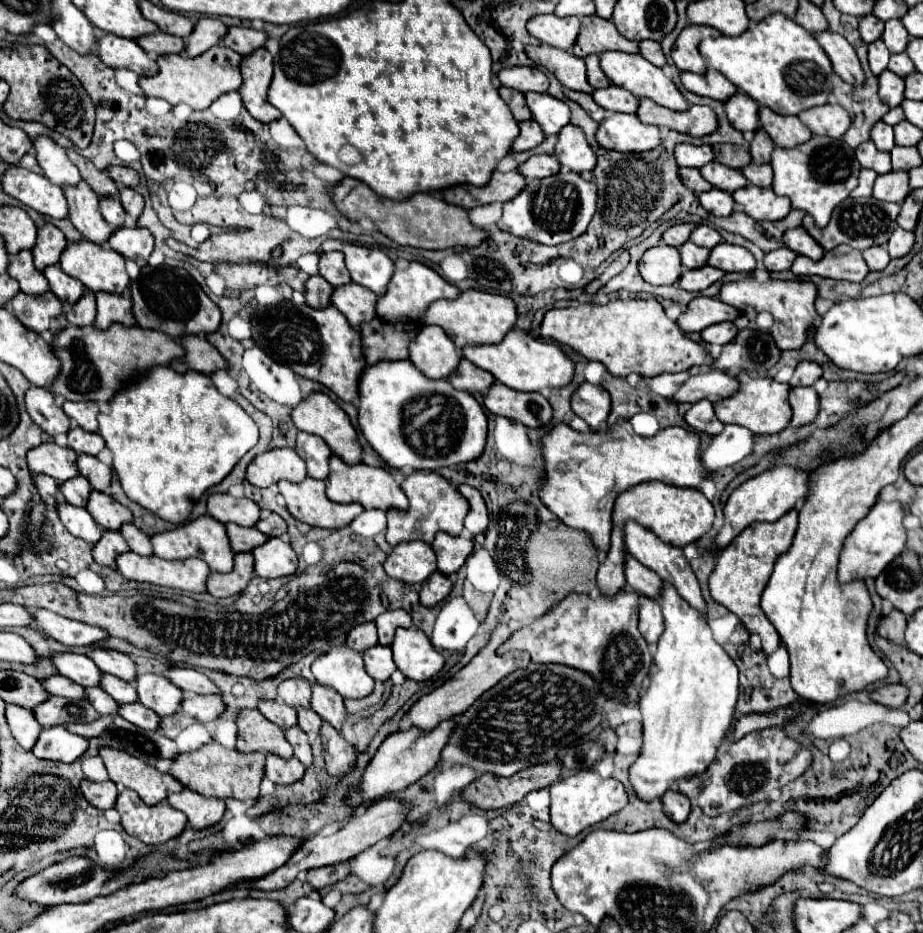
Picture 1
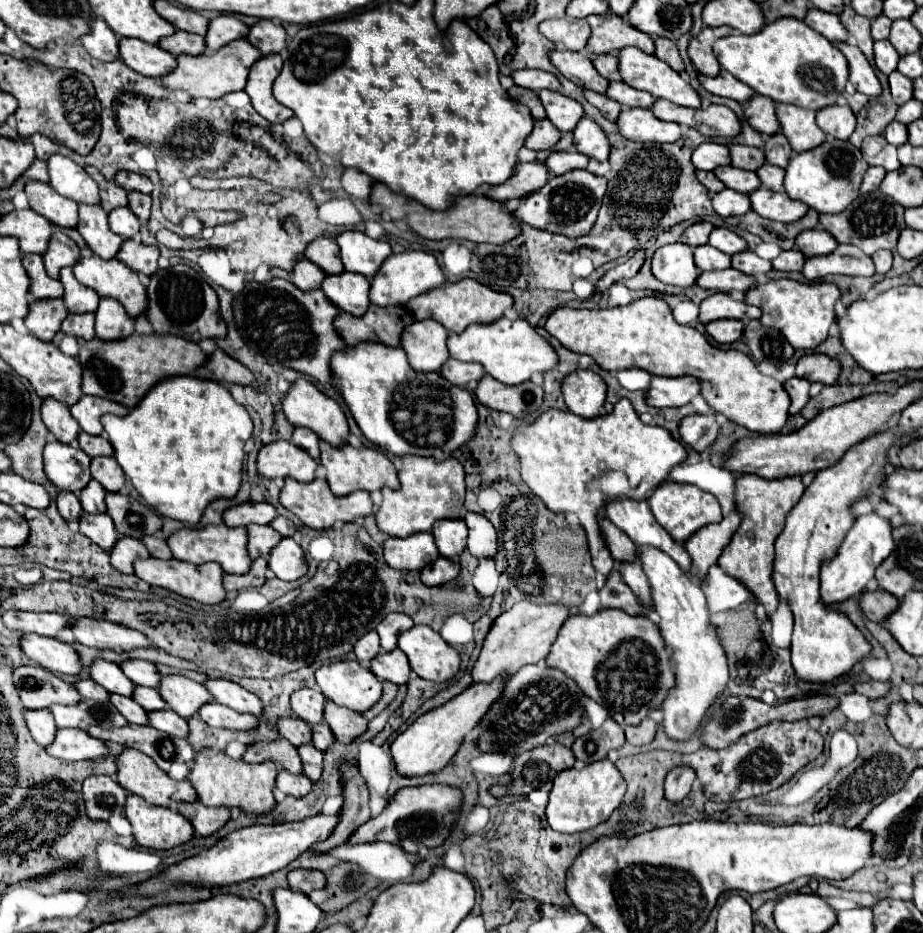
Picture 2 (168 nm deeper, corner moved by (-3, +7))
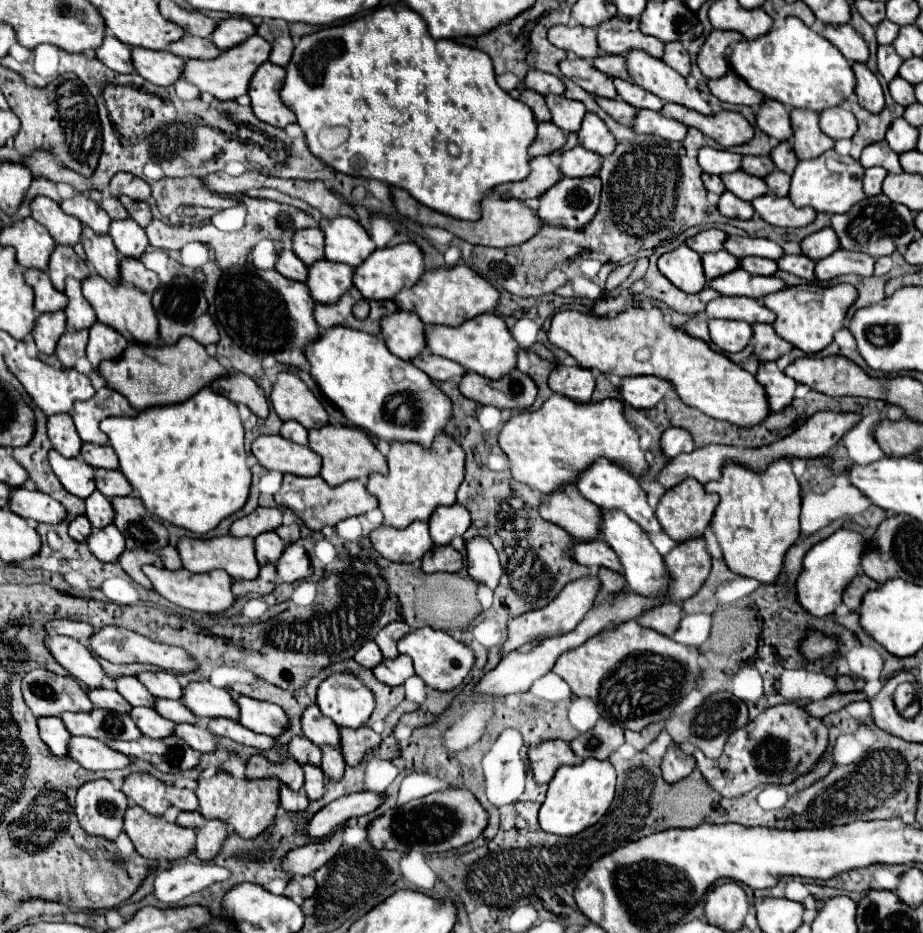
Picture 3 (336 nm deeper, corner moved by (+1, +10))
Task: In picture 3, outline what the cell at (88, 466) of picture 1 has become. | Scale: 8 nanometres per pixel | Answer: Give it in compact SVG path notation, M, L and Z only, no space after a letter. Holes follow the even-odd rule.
M108 469L96 471L96 489L108 499L126 497L132 493L132 485L128 483L128 479L124 479L120 471L108 471Z

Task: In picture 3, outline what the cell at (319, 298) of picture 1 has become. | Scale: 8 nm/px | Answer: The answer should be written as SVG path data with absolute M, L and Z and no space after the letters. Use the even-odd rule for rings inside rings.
M282 249L280 255L278 255L278 261L276 261L276 271L280 275L284 275L286 279L292 279L292 281L302 281L306 279L308 271L306 271L306 265L296 257L296 253L292 249Z

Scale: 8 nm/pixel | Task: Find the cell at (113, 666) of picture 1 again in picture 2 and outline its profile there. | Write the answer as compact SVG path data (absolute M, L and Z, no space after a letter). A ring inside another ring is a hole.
M124 660L120 662L120 670L124 670L124 674L134 682L134 684L140 684L140 686L148 686L148 688L156 688L158 686L158 680L160 680L160 674L156 670L156 666L152 662L146 662L146 660Z

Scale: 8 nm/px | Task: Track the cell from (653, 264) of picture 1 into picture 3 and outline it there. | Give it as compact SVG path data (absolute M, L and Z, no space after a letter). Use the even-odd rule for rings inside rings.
M682 245L658 259L660 273L684 293L700 293L706 287L702 271L702 255Z

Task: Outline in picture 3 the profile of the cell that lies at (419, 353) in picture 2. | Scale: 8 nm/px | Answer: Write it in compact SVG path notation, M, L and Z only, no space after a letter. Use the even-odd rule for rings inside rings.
M396 311L382 319L380 337L392 355L410 361L426 349L424 341L424 323L420 317L408 311Z

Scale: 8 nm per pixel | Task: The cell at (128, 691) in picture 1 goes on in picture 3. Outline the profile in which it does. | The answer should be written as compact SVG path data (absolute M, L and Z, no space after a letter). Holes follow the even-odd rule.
M156 699L156 711L174 721L174 723L190 723L196 725L198 719L196 715L192 715L192 711L182 703L182 701L170 701L170 699Z

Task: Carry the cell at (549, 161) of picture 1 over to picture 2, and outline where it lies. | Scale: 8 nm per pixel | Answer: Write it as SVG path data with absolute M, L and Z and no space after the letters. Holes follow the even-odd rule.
M562 150L562 152L550 152L544 164L552 176L560 176L576 168L586 168L588 158L576 150Z

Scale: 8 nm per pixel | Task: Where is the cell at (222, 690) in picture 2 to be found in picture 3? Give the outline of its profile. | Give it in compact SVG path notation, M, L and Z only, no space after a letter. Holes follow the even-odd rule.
M236 697L240 707L240 723L256 733L270 735L278 739L288 729L288 715L282 711L282 707L266 701L256 701L250 697Z

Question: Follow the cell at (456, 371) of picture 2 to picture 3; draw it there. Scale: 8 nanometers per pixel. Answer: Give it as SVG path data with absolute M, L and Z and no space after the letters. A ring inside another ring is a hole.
M424 351L422 355L418 355L410 363L414 367L420 367L434 381L448 381L448 379L456 379L458 381L466 373L464 367L460 367L458 363L450 363L448 359L442 359L438 355L428 353L428 351Z

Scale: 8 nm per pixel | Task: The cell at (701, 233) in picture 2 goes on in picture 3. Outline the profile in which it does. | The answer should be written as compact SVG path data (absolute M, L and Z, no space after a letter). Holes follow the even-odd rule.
M704 229L700 231L698 235L690 237L686 241L686 245L690 249L694 249L696 253L716 253L724 247L724 241L726 241L726 233L720 231L720 229Z

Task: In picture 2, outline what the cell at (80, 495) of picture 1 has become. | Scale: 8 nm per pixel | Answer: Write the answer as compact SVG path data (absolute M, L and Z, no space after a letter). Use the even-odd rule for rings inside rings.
M92 480L88 486L84 486L84 490L80 490L80 504L88 514L98 514L98 512L106 512L106 504L104 504L104 486L100 486L100 482Z

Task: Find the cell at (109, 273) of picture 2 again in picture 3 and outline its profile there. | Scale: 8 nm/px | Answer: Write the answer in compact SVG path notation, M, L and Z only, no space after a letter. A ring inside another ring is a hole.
M90 275L86 281L82 281L82 291L84 291L84 297L88 299L88 303L94 307L94 311L98 315L98 321L116 329L128 341L148 343L148 345L156 345L160 341L158 319L154 315L152 301L140 289L136 289L130 283L124 283L124 281L120 281L120 285L114 287L110 283L106 283L106 279L102 279L100 275Z

